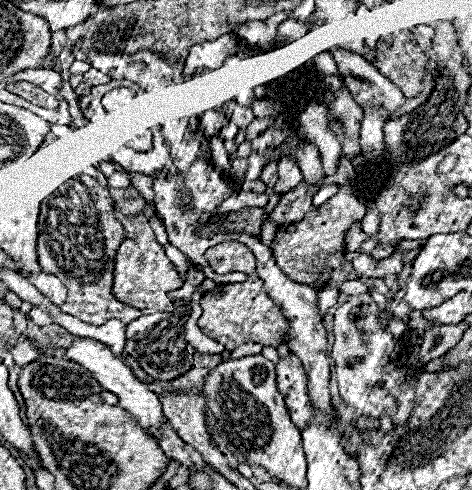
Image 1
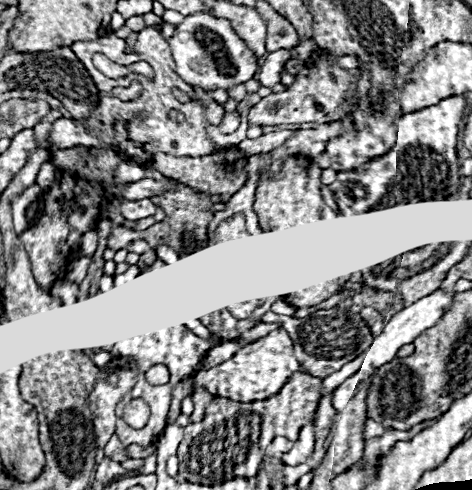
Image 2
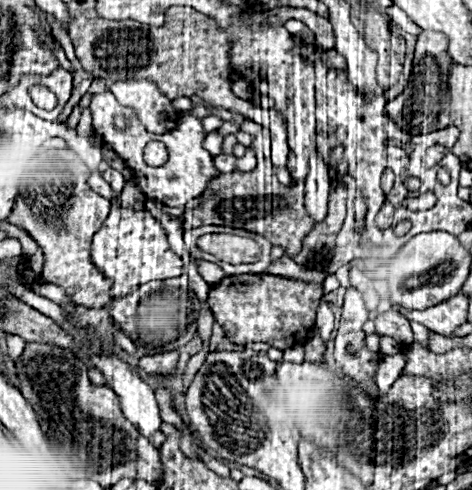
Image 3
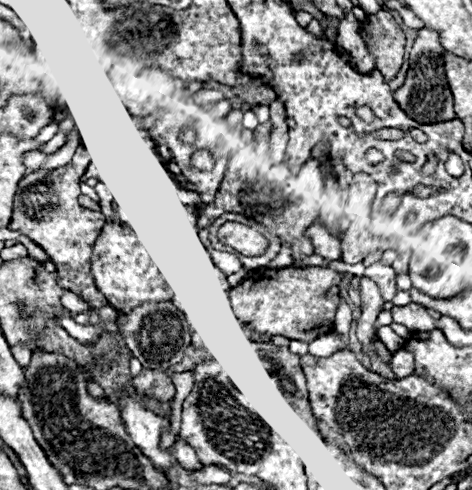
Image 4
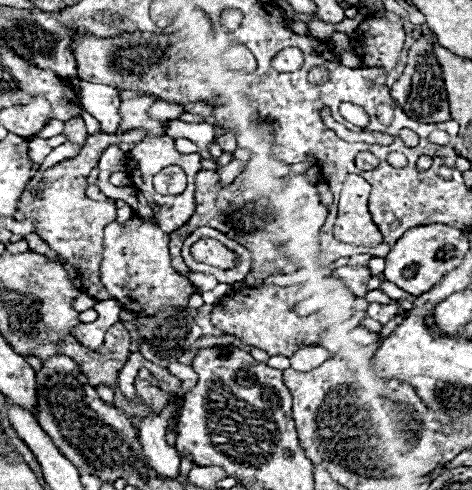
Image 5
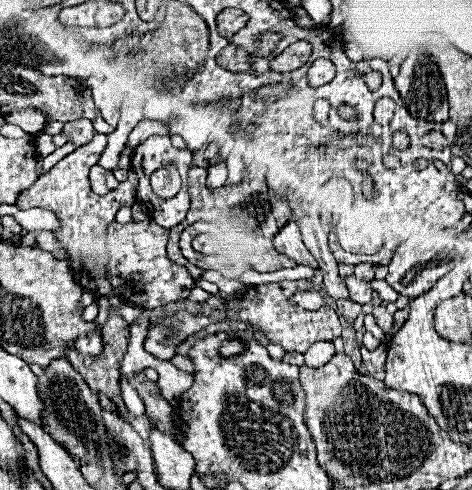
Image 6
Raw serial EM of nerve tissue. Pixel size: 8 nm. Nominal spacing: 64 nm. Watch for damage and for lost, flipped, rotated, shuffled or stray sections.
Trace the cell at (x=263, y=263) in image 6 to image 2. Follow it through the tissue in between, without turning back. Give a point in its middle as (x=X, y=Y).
(x=185, y=225)

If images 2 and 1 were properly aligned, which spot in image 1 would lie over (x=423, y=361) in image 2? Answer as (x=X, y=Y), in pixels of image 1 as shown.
(x=90, y=411)

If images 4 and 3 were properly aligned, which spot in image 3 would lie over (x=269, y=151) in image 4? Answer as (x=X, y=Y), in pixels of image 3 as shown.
(x=269, y=165)

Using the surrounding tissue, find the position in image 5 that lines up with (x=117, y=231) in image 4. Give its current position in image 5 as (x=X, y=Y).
(x=129, y=223)

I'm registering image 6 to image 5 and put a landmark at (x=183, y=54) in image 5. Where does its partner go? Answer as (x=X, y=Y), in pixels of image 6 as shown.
(x=167, y=48)

